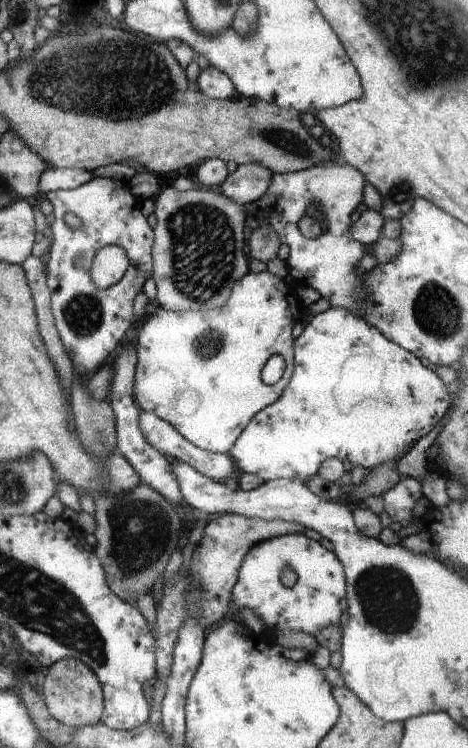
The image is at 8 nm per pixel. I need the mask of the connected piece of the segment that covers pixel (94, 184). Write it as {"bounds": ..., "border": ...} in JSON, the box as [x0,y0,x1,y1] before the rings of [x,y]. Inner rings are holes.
{"bounds":[46,178,155,382],"border":[[[93,178],[74,190],[49,192],[46,198],[52,202],[54,215],[50,261],[46,268],[52,316],[64,352],[72,362],[73,373],[80,382],[86,382],[106,364],[106,359],[136,321],[133,302],[142,292],[144,282],[152,278],[151,250],[155,234],[140,211],[141,202],[128,192],[125,182]],[[65,214],[74,214],[82,226],[72,230],[64,222]],[[108,245],[124,248],[130,266],[118,284],[100,290],[91,281],[91,268],[98,249]]]}

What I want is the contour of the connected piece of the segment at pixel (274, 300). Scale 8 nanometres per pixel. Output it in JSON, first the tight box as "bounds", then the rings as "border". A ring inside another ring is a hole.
{"bounds":[134,271,303,453],"border":[[[250,271],[234,284],[228,302],[218,310],[208,312],[168,312],[158,308],[147,315],[140,328],[136,346],[137,364],[134,375],[134,402],[139,409],[153,412],[171,424],[194,446],[212,453],[229,452],[254,415],[276,400],[280,400],[294,372],[292,328],[301,321],[303,309],[296,292],[282,278],[269,271]],[[272,356],[282,356],[286,362],[282,378],[274,385],[262,382],[264,364]],[[188,390],[188,414],[182,414],[180,396]]]}

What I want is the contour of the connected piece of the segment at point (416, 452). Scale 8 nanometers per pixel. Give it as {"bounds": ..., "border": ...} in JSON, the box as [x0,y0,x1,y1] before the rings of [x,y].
{"bounds":[396,413,449,484],"border":[[[446,413],[442,420],[426,436],[418,440],[408,454],[405,454],[397,461],[396,469],[402,477],[410,476],[417,479],[420,484],[423,484],[428,462],[427,449],[434,444],[434,440],[441,431],[441,428],[447,423],[448,415],[449,413]]]}

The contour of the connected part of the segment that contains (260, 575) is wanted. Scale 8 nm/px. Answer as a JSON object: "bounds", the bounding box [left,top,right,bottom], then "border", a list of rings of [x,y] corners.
{"bounds":[231,533,347,635],"border":[[[301,533],[274,536],[254,544],[244,556],[238,573],[238,582],[234,585],[231,594],[232,604],[242,612],[254,612],[262,624],[275,631],[290,630],[294,632],[308,632],[316,635],[328,627],[338,627],[342,611],[347,608],[345,572],[340,560],[334,551],[330,551],[318,541],[310,539]]]}

